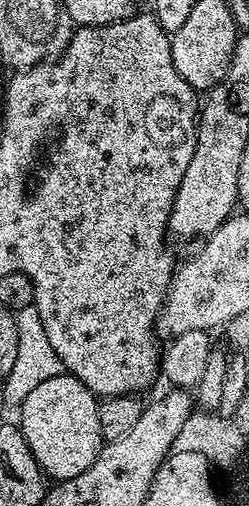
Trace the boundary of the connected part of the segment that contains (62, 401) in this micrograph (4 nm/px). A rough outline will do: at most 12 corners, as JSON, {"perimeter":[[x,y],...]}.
{"perimeter":[[61,372],[20,405],[43,475],[80,476],[103,448],[99,399]]}

